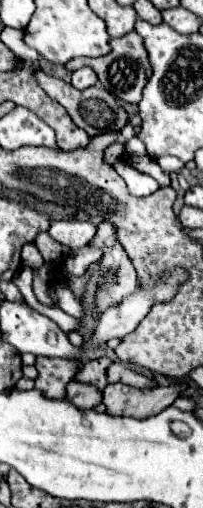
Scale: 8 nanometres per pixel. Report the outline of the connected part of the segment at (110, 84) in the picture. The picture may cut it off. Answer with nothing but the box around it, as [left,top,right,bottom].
[66,32,150,104]

